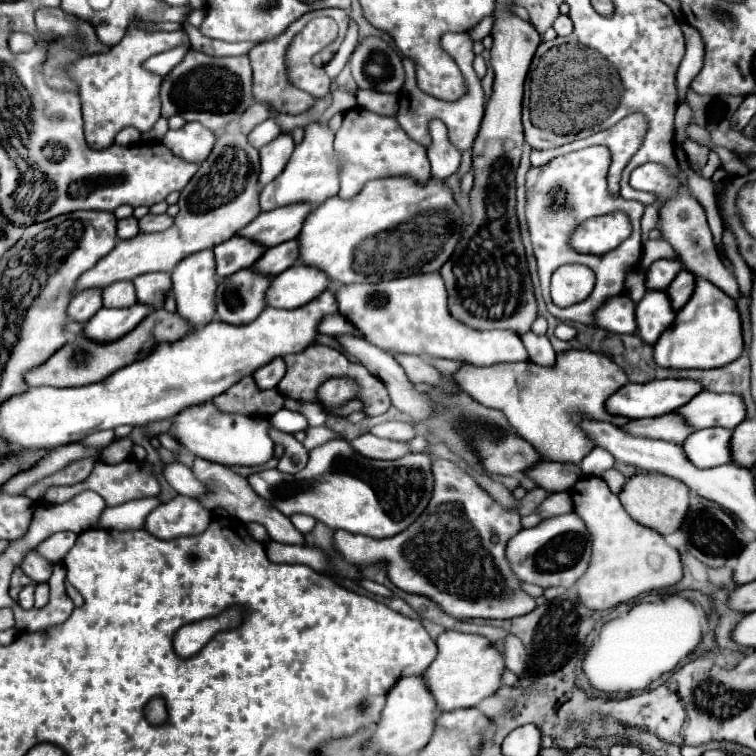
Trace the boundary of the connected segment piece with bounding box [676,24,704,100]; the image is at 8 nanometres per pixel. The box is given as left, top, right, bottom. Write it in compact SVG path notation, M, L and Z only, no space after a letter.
M686 24L682 26L682 30L684 30L684 36L686 36L686 56L684 56L682 64L680 64L678 82L676 82L680 100L684 98L684 94L686 94L688 86L690 86L692 78L694 78L694 76L702 70L702 66L704 66L704 40L702 40L702 36L698 34L696 28L686 26Z

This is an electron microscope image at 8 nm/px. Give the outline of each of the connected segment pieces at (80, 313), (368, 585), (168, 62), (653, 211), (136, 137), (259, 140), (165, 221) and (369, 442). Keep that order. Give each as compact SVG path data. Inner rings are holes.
M90 288L90 290L78 292L72 298L68 306L68 314L70 314L70 320L88 322L88 318L92 318L100 308L102 308L102 290Z
M356 580L356 584L360 584L362 588L366 588L368 592L374 592L374 594L378 594L378 596L392 596L392 592L386 588L386 586L380 586L380 584L376 584L376 582L370 582L370 580Z
M180 44L168 52L162 52L162 54L156 54L152 56L150 60L146 60L144 68L148 68L150 72L154 74L160 74L160 76L166 76L190 50L190 44Z
M646 206L646 212L642 216L642 240L646 242L648 232L658 226L658 208L656 206Z
M128 126L128 128L124 128L124 130L120 130L120 132L116 134L116 142L118 142L120 146L130 146L130 144L140 142L140 136L142 136L140 130Z
M268 118L264 122L260 122L258 126L254 126L248 134L248 142L254 146L254 148L262 148L264 144L272 142L278 134L282 132L282 128L276 124L274 118Z
M146 214L144 218L140 218L138 226L140 226L140 232L146 232L146 234L150 234L150 232L162 232L162 230L172 226L172 218L168 214L160 214L160 216Z
M362 434L356 440L352 440L354 450L358 450L366 458L378 458L378 460L394 460L402 458L410 452L410 442L396 442L378 438L374 434Z

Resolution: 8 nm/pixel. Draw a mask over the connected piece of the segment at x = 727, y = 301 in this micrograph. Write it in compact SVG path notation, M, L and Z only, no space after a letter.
M696 278L696 290L690 302L678 312L670 330L666 330L656 346L654 360L662 368L718 368L734 362L744 352L742 324L736 302L720 288L704 278Z

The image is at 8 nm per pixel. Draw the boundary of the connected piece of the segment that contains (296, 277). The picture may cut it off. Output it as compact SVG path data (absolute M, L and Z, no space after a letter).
M294 264L290 270L274 276L266 300L272 308L294 310L318 298L324 290L328 290L328 286L330 278L322 270L306 264Z

